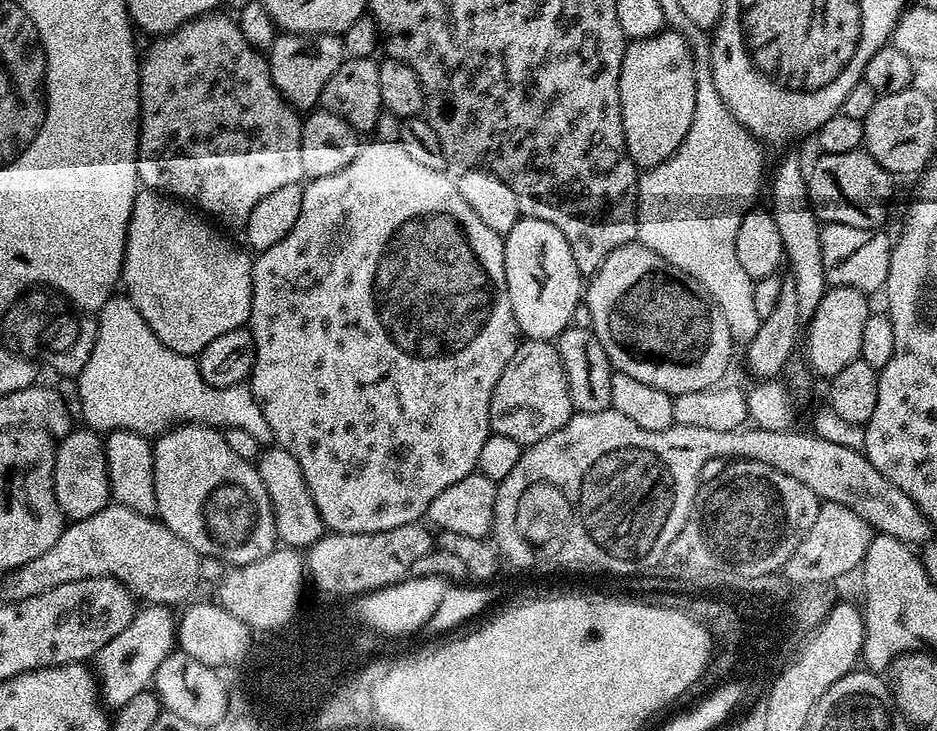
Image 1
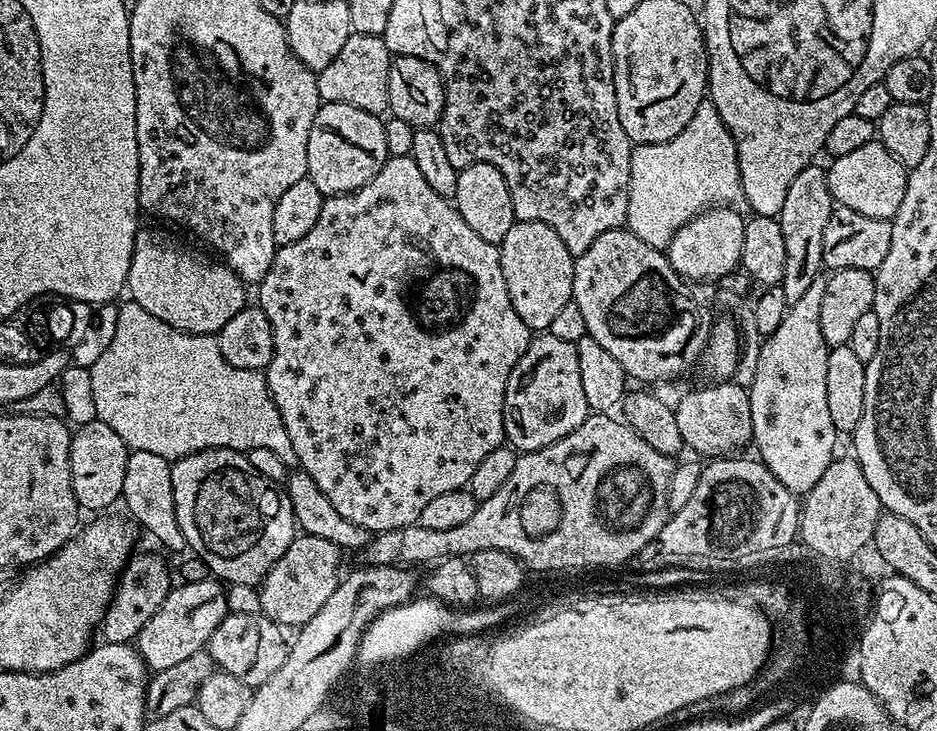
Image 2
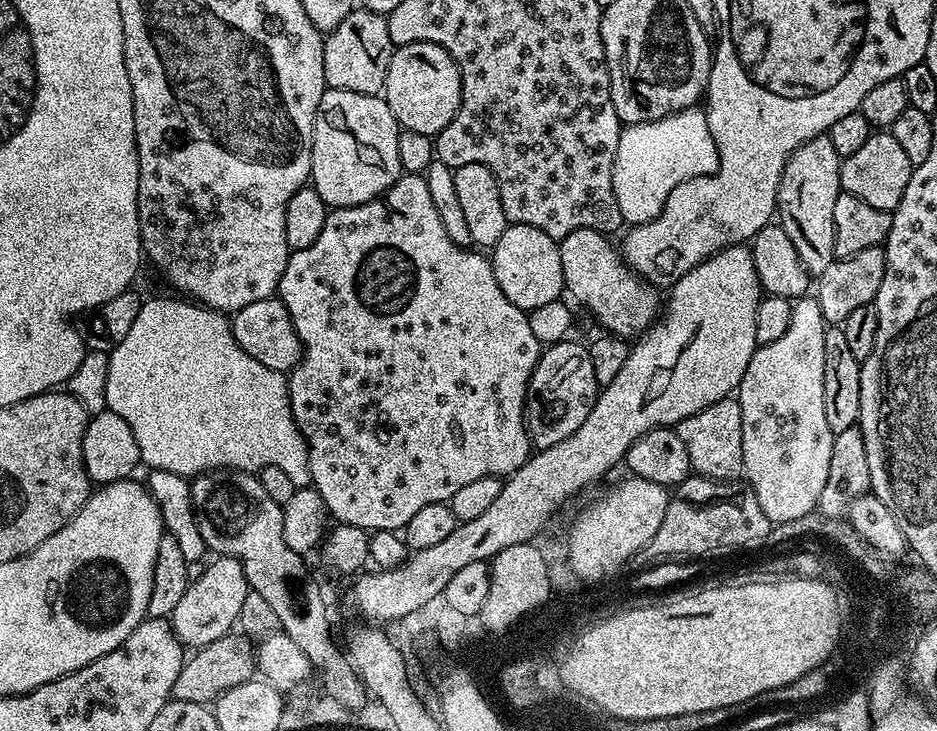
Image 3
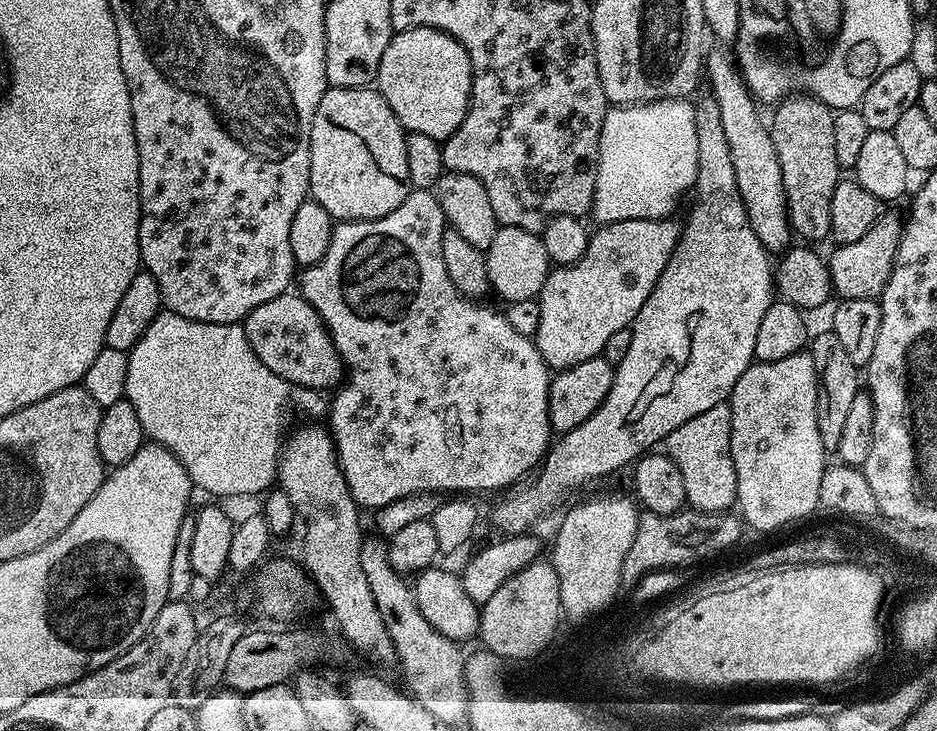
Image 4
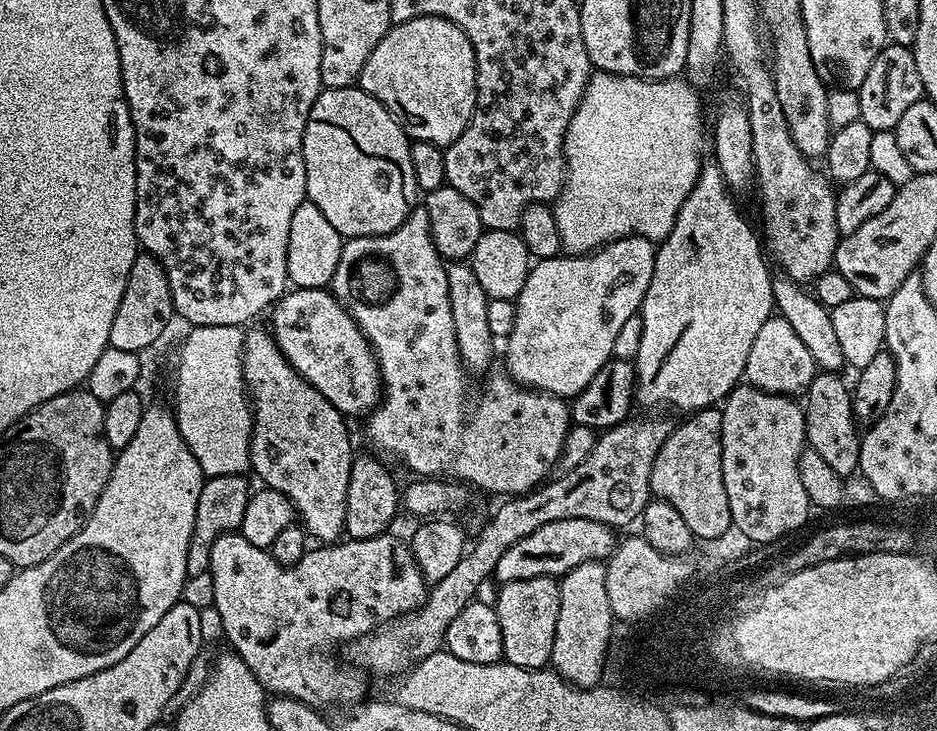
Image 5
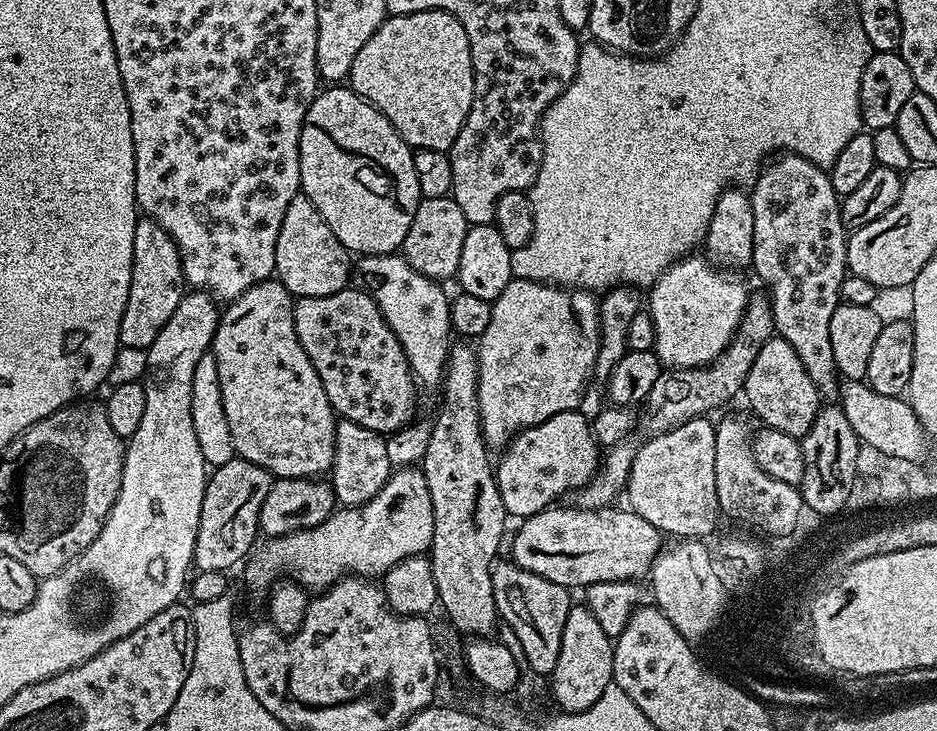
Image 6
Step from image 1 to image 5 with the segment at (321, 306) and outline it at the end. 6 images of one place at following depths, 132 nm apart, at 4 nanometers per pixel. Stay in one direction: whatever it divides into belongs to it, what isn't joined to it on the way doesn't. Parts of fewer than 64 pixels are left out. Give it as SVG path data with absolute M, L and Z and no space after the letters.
M422 206L413 207L412 213L390 234L378 234L377 236L354 236L344 240L344 249L338 258L338 270L334 270L334 278L330 285L330 291L335 296L336 301L348 311L358 322L362 334L366 334L368 343L372 345L372 351L376 353L376 361L380 367L380 382L382 385L382 395L379 404L372 409L368 420L368 440L373 444L375 451L381 457L389 458L393 456L400 464L405 464L410 471L416 472L420 478L452 478L471 486L473 489L481 488L484 492L497 492L500 498L519 496L521 493L529 493L532 489L545 483L547 472L553 471L558 454L562 450L562 442L566 438L570 427L570 404L565 397L552 396L548 392L541 392L525 388L516 383L511 376L501 374L492 376L484 384L484 389L480 392L480 397L476 400L476 405L469 412L464 412L464 375L466 369L464 363L460 361L458 354L458 342L454 334L454 318L450 318L450 290L446 282L448 273L446 261L440 256L432 241L432 231L430 230L430 218L428 211Z

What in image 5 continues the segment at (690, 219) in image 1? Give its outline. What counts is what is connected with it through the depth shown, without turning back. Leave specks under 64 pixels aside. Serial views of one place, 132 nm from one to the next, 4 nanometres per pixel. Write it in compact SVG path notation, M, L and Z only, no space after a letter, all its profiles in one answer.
M593 71L566 130L564 189L552 208L558 222L560 246L565 253L594 252L623 236L644 236L659 242L670 234L678 210L702 167L700 147L704 144L704 120L700 117L700 96L684 78L639 80Z

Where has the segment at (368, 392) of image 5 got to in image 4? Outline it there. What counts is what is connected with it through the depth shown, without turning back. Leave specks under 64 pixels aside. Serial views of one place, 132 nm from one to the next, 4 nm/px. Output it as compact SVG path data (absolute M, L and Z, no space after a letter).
M295 291L283 292L278 294L278 298L270 298L270 302L262 302L262 306L254 306L254 310L250 310L242 323L250 346L254 346L254 354L258 354L262 363L269 370L274 370L278 378L286 378L286 382L295 384L298 388L313 390L335 389L345 379L346 369L334 346L332 335L328 333L328 327L322 322L318 310L314 310L314 306L310 306L310 302L306 302Z

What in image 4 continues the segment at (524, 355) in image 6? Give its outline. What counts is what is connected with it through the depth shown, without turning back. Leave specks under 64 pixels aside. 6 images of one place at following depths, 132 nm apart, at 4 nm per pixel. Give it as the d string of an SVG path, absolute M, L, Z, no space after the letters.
M665 218L662 220L623 220L622 222L614 222L613 224L605 224L597 227L595 231L589 235L588 246L584 251L582 258L573 264L561 264L553 267L549 271L546 282L542 286L540 295L538 297L540 302L540 317L538 318L538 330L534 337L536 341L536 349L542 354L542 358L548 363L549 369L563 370L574 367L578 362L586 362L590 358L601 355L606 341L613 336L613 334L629 327L632 321L636 319L638 310L642 310L642 302L646 302L646 298L650 298L650 290L654 290L654 286L658 282L658 278L662 274L662 270L666 270L666 262L670 262L670 258L676 249L676 243L680 240L679 223L675 224L675 219Z

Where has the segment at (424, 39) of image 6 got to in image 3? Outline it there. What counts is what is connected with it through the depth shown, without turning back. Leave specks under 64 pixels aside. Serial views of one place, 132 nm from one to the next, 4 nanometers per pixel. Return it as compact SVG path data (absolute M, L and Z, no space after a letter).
M430 42L399 45L390 58L382 95L401 129L418 130L418 134L435 138L452 121L462 98L462 82L456 60L442 46Z

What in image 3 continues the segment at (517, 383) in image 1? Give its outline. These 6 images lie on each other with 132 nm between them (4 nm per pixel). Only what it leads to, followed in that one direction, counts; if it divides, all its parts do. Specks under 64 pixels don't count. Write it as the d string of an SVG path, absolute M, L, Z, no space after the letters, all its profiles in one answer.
M569 338L561 344L547 345L532 371L524 405L524 422L528 425L528 439L533 449L549 448L562 442L562 438L570 438L570 434L586 422L586 414L590 414L596 401L598 385L590 354L583 343L575 344L574 341Z

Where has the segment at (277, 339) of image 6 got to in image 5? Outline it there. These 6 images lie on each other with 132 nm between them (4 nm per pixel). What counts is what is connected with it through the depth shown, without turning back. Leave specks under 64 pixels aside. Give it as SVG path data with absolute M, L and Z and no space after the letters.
M252 326L244 334L244 385L252 402L252 441L250 468L260 475L261 485L278 490L290 498L292 507L304 531L313 541L336 542L345 535L346 486L350 486L350 466L354 459L352 440L348 437L349 421L310 382L306 382L290 366L267 327Z

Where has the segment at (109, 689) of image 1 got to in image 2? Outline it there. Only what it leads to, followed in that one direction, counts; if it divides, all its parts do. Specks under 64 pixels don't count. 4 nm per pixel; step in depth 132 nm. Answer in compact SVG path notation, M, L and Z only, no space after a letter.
M216 578L188 584L177 583L166 602L158 606L154 618L150 618L146 626L142 626L135 638L134 647L144 659L144 665L153 673L158 673L190 658L190 654L205 651L214 630L218 630L224 617L229 615L225 589L225 585Z

